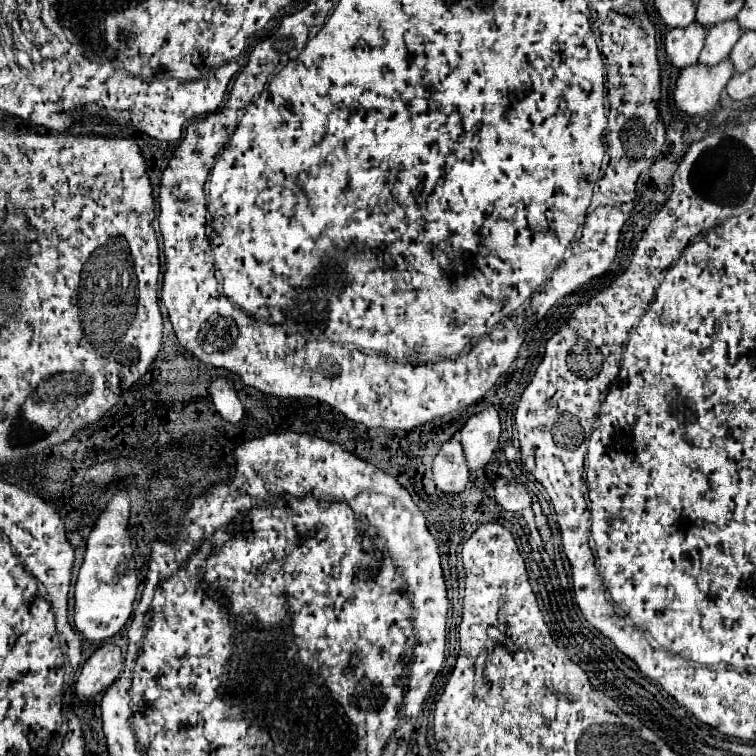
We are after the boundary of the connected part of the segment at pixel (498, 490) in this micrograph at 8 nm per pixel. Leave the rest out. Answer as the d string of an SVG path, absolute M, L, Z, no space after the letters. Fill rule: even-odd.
M507 478L495 480L495 500L509 512L521 512L523 508L531 506L531 496L527 488Z

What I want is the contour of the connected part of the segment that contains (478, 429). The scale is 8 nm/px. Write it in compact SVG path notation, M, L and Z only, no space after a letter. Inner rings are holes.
M487 408L465 422L459 430L459 442L463 446L469 470L479 470L491 460L499 444L499 434L501 424L495 408Z

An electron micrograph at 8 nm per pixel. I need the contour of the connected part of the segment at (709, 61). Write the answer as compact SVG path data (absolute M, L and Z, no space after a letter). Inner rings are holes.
M725 20L723 24L717 24L715 28L707 30L705 46L699 54L699 64L703 66L717 66L719 62L729 58L731 48L739 40L741 32L735 20Z

